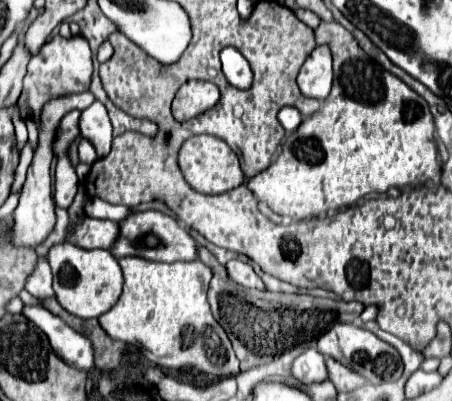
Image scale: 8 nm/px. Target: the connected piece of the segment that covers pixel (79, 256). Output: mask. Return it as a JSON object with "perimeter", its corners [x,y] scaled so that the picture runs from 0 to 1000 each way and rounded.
{"perimeter":[[[155,603],[119,608],[102,638],[119,683],[119,733],[142,773],[173,793],[217,793],[239,778],[270,728],[270,673],[239,623],[186,623]]]}

